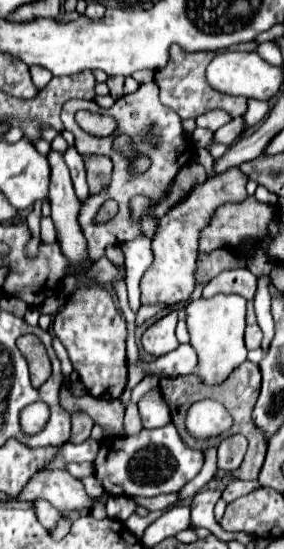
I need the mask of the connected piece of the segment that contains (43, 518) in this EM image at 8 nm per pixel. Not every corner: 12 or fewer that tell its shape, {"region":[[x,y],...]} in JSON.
{"region":[[33,501],[35,515],[45,529],[55,527],[61,513],[49,501]]}

